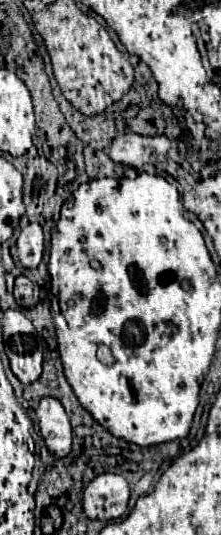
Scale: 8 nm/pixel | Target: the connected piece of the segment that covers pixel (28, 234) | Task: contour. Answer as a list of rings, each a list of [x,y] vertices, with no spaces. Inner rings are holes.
[[[37,222],[22,228],[17,238],[17,256],[25,268],[37,268],[45,250],[42,226]]]

